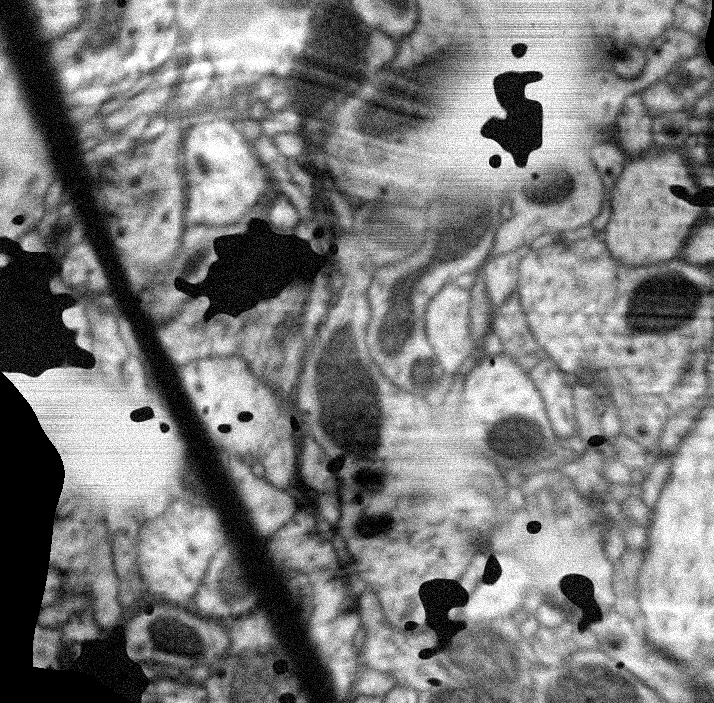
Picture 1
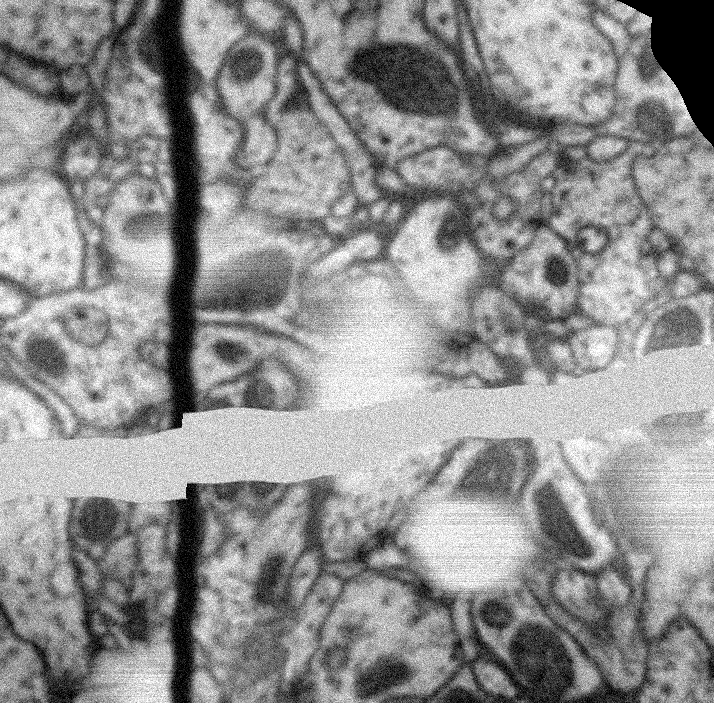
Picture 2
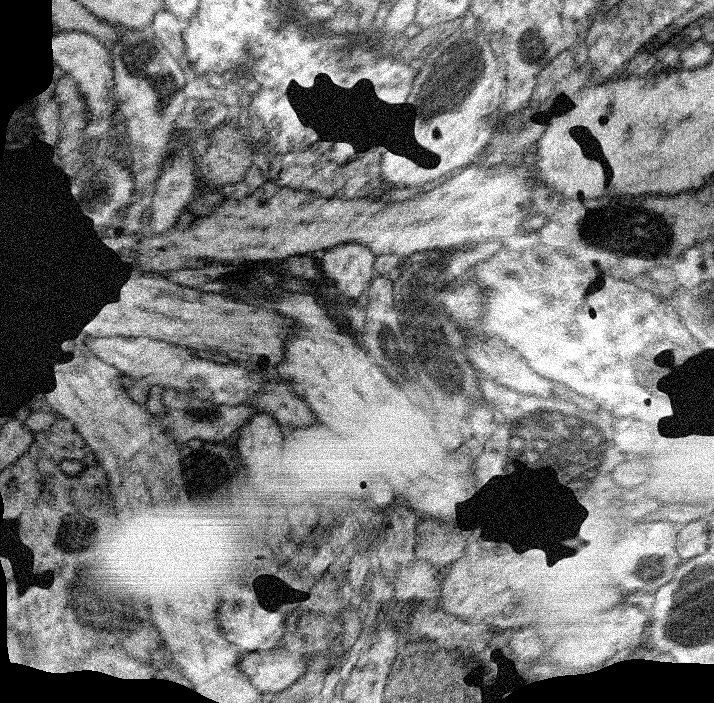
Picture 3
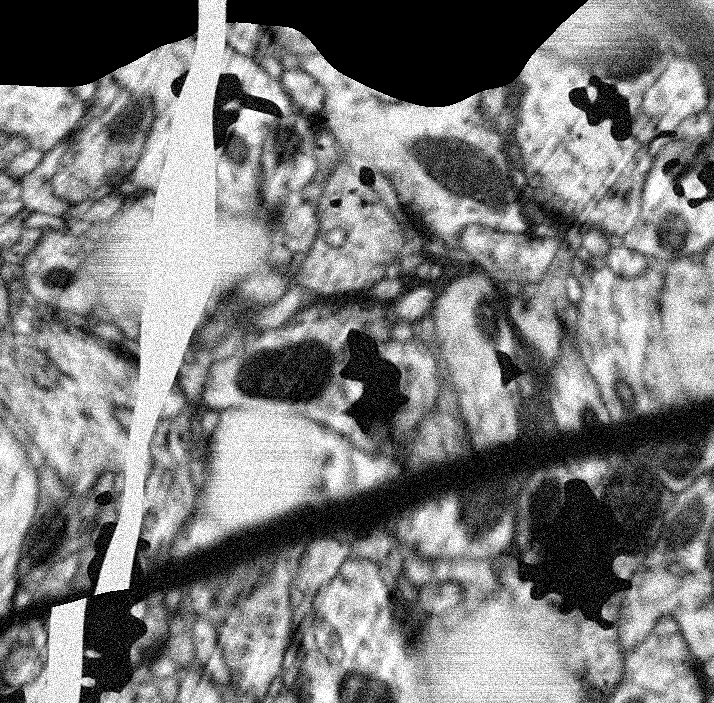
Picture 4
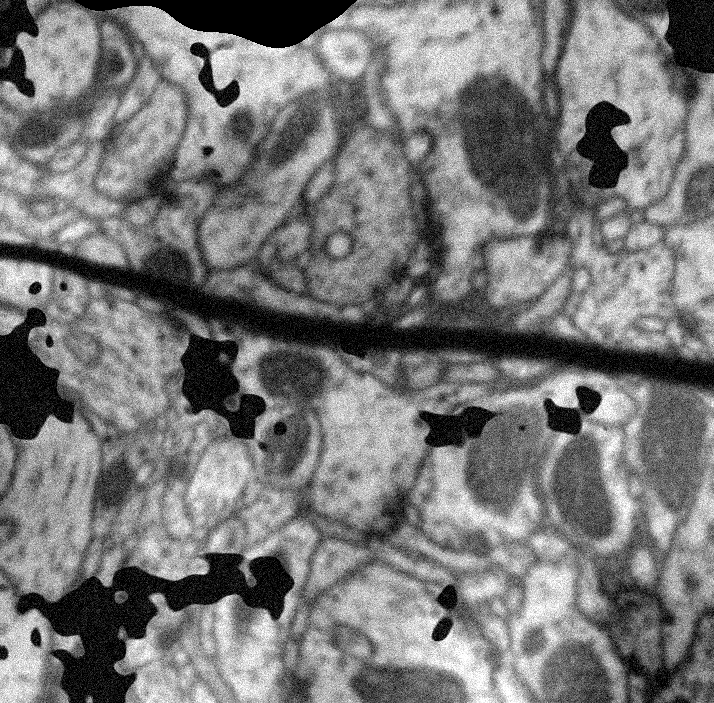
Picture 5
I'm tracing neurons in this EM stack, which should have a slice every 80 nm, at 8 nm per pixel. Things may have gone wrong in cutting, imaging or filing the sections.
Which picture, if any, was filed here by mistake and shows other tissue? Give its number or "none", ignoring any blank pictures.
3

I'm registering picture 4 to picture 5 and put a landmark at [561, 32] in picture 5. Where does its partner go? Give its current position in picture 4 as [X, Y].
[520, 105]

